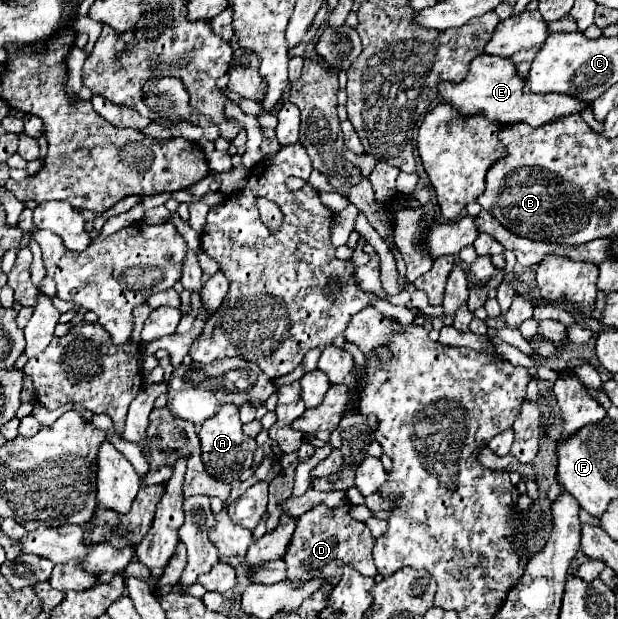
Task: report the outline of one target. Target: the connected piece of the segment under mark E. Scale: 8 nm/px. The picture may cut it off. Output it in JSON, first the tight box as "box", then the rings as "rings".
{"box":[438,55,584,127],"rings":[[[478,55],[472,59],[466,79],[460,83],[442,83],[438,87],[438,95],[442,101],[452,105],[460,115],[484,115],[488,121],[500,121],[500,123],[516,123],[526,121],[532,127],[540,127],[544,123],[550,123],[554,119],[580,113],[584,103],[570,97],[570,95],[538,95],[538,93],[522,93],[524,79],[516,75],[514,65],[504,57],[494,55]]]}

